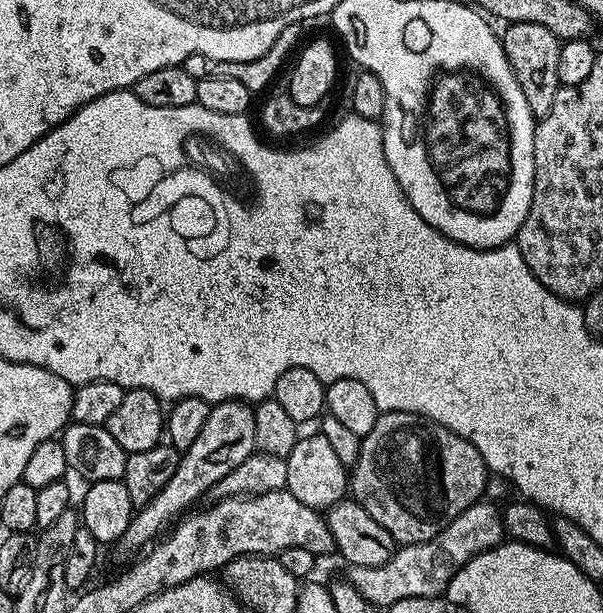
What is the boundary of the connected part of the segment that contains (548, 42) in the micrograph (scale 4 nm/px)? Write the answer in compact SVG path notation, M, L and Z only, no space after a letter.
M537 22L506 24L503 29L500 39L504 54L516 74L516 82L520 82L520 90L524 90L528 110L532 110L535 121L540 121L546 117L548 110L552 110L552 102L556 102L556 94L563 87L559 69L562 41L556 34L552 34L552 30Z

